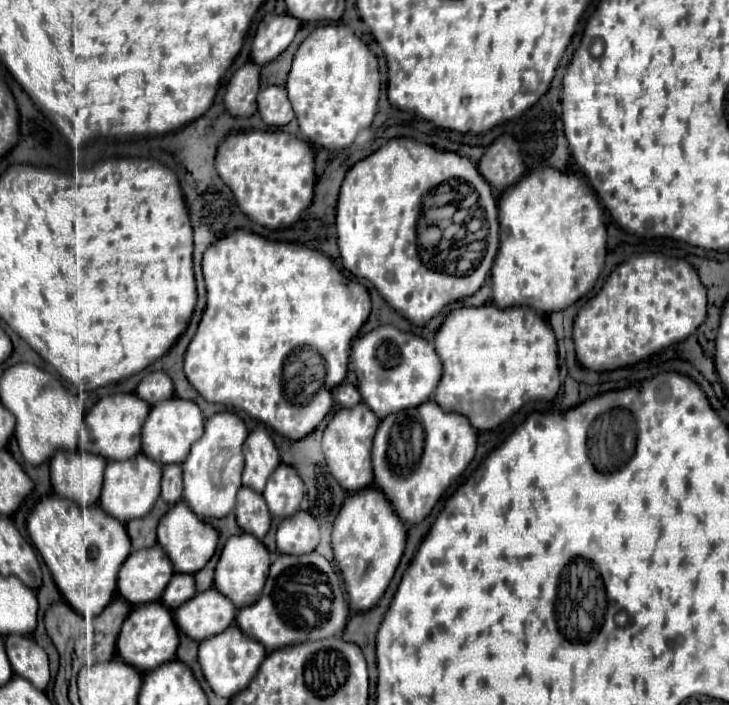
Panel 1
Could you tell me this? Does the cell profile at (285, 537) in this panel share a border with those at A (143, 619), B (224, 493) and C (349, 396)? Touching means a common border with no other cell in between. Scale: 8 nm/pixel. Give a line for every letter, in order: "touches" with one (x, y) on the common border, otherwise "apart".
A: apart
B: apart
C: apart

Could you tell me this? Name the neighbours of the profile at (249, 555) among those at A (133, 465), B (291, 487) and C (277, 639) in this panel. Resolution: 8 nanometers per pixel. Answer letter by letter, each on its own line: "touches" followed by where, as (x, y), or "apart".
A: apart
B: apart
C: touches (262, 588)

